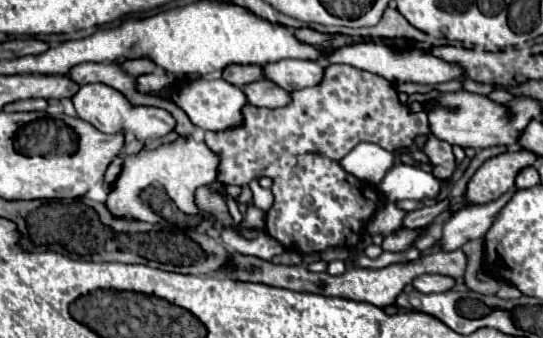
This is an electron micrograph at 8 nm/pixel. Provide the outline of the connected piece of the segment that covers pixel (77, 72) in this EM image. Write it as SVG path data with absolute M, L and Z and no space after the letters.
M80 63L68 71L68 77L78 83L104 83L120 93L134 89L134 77L126 75L116 63Z

